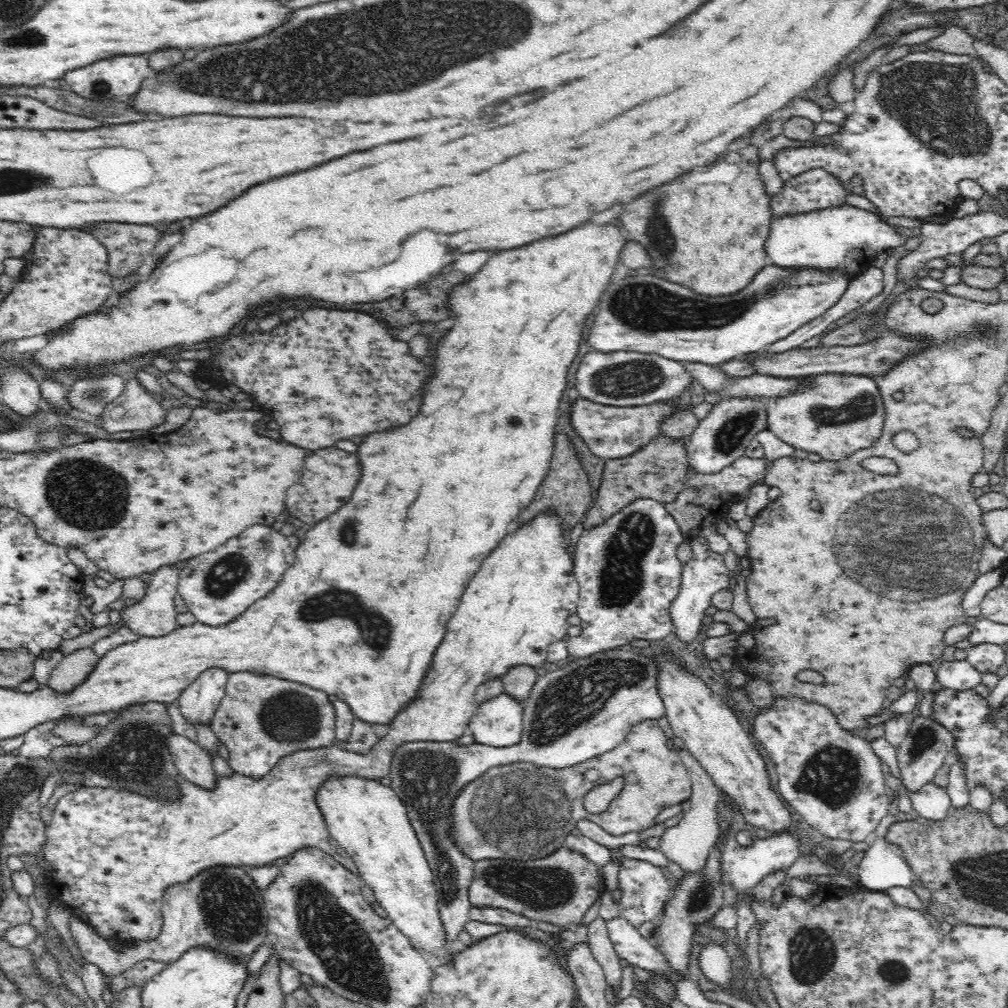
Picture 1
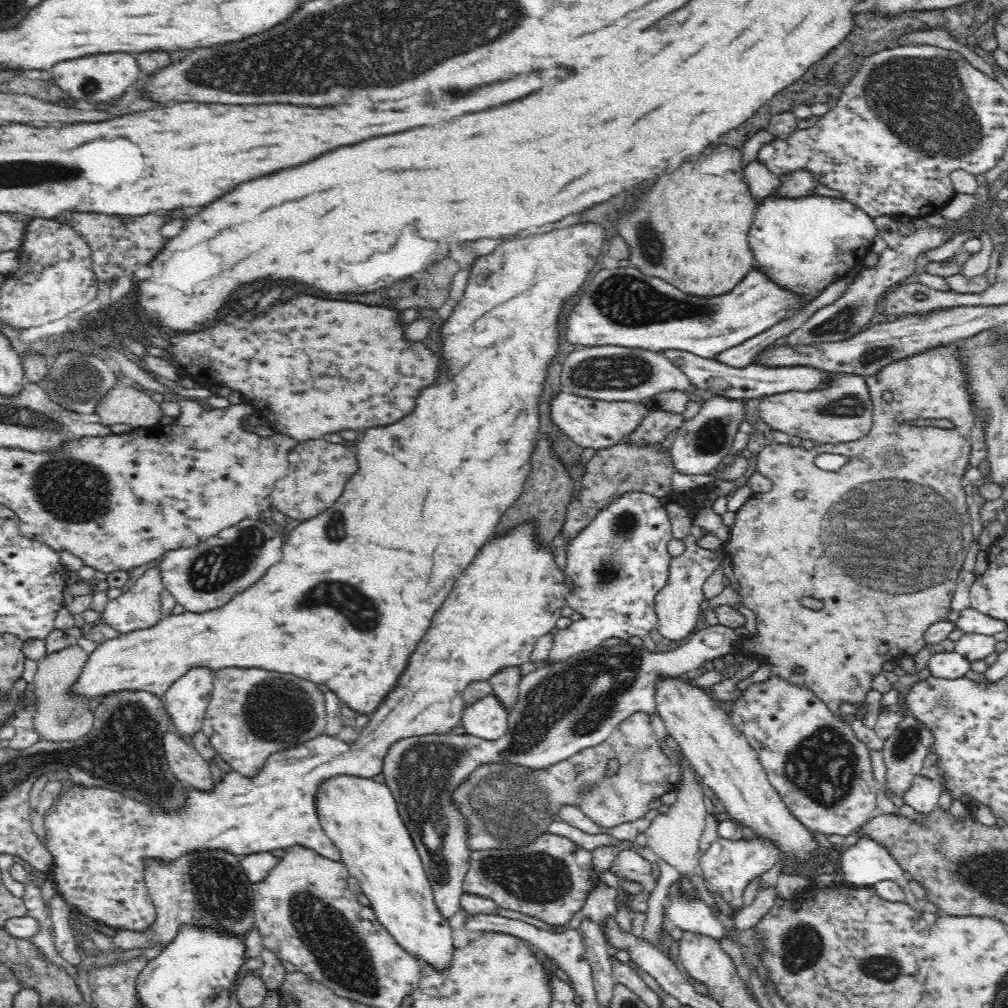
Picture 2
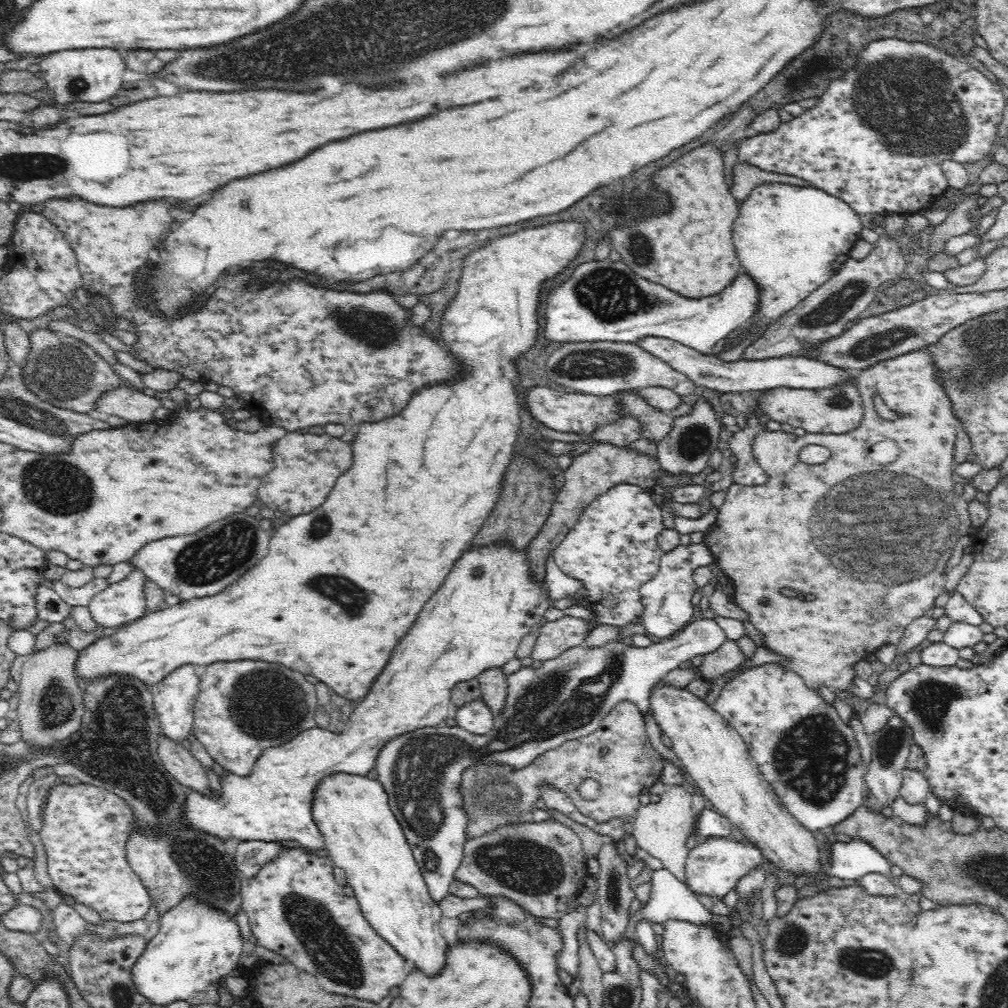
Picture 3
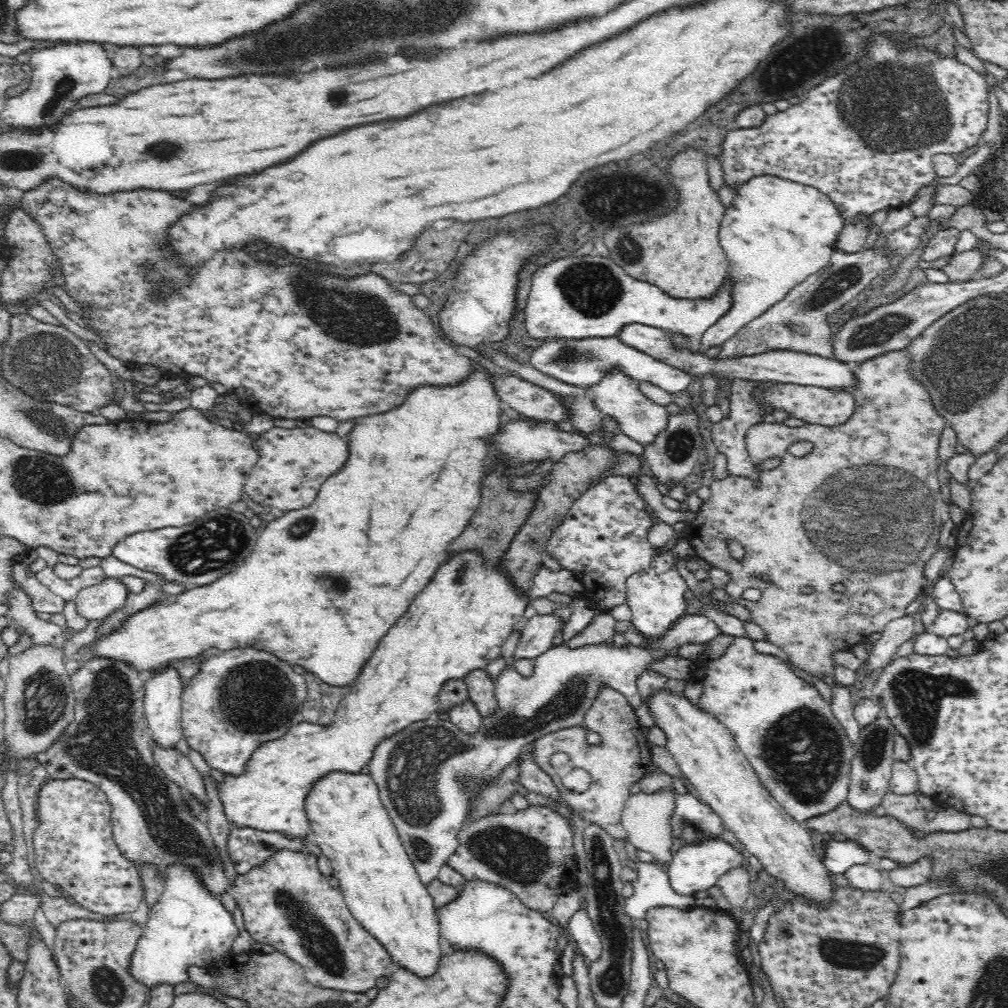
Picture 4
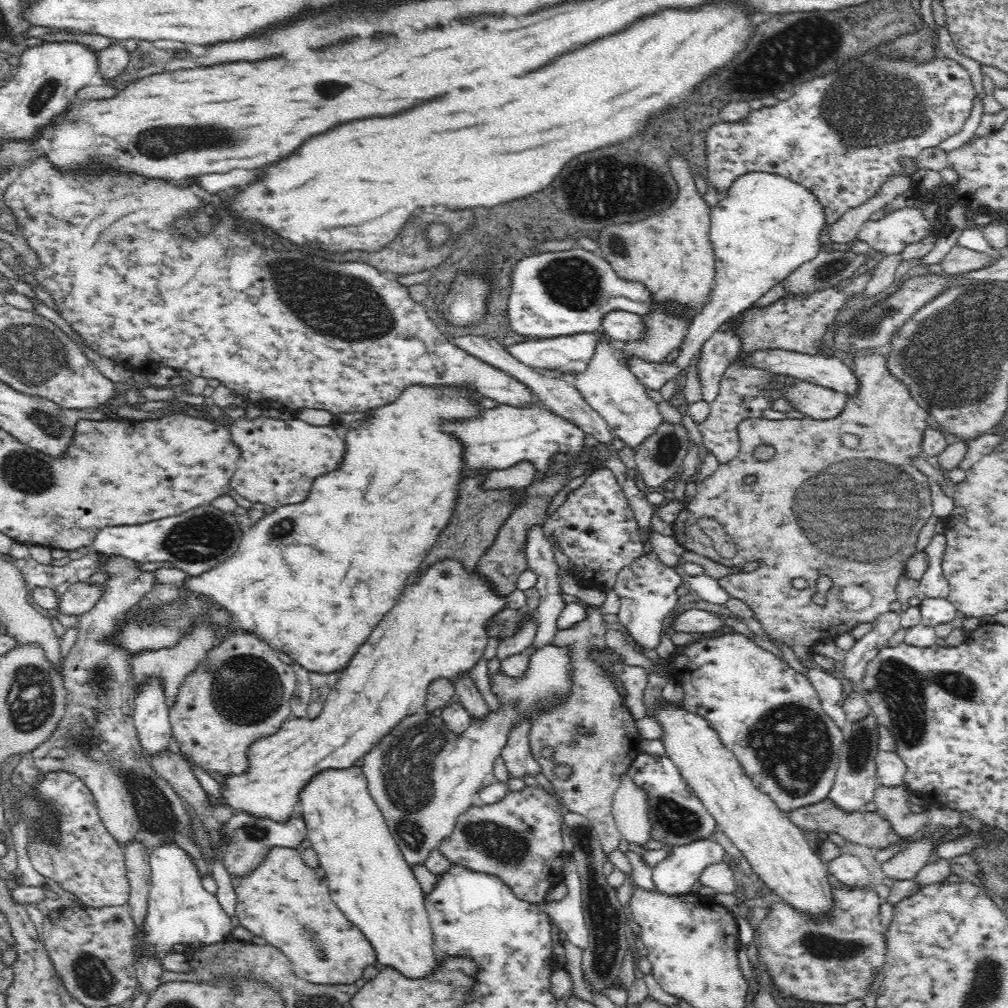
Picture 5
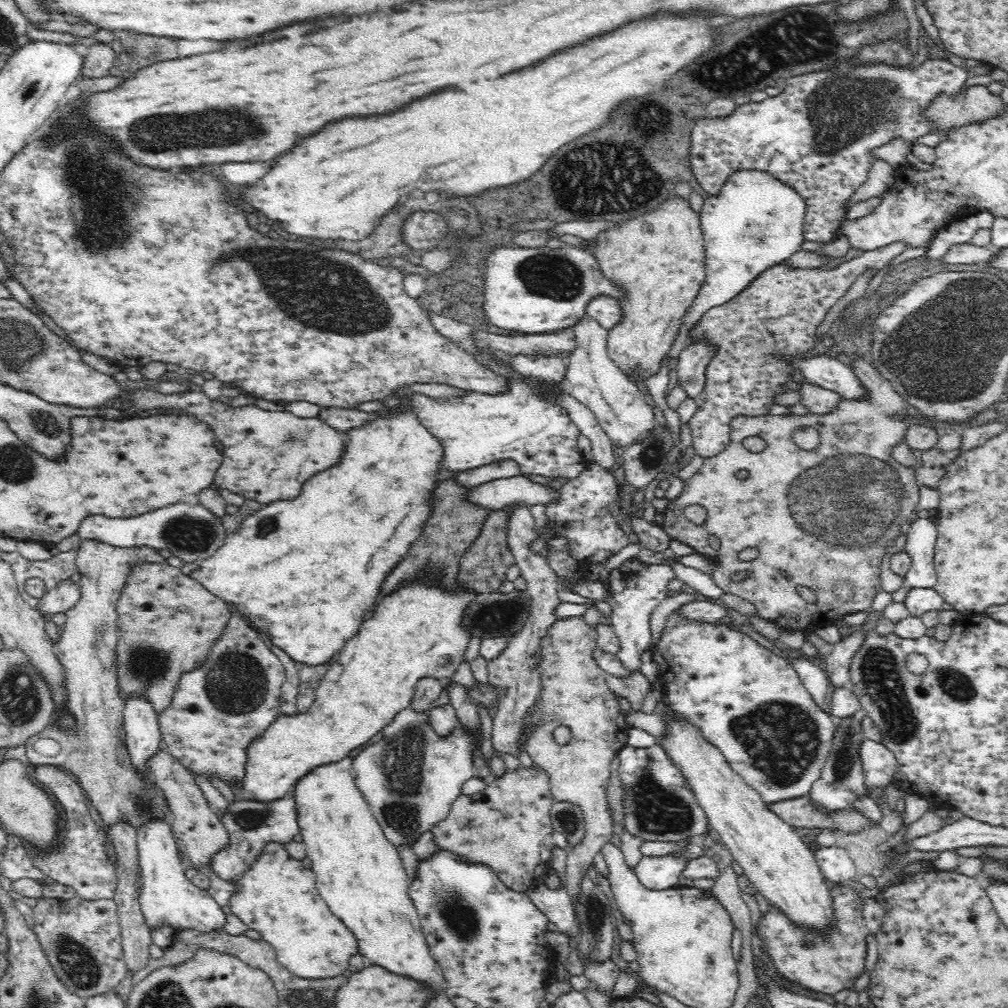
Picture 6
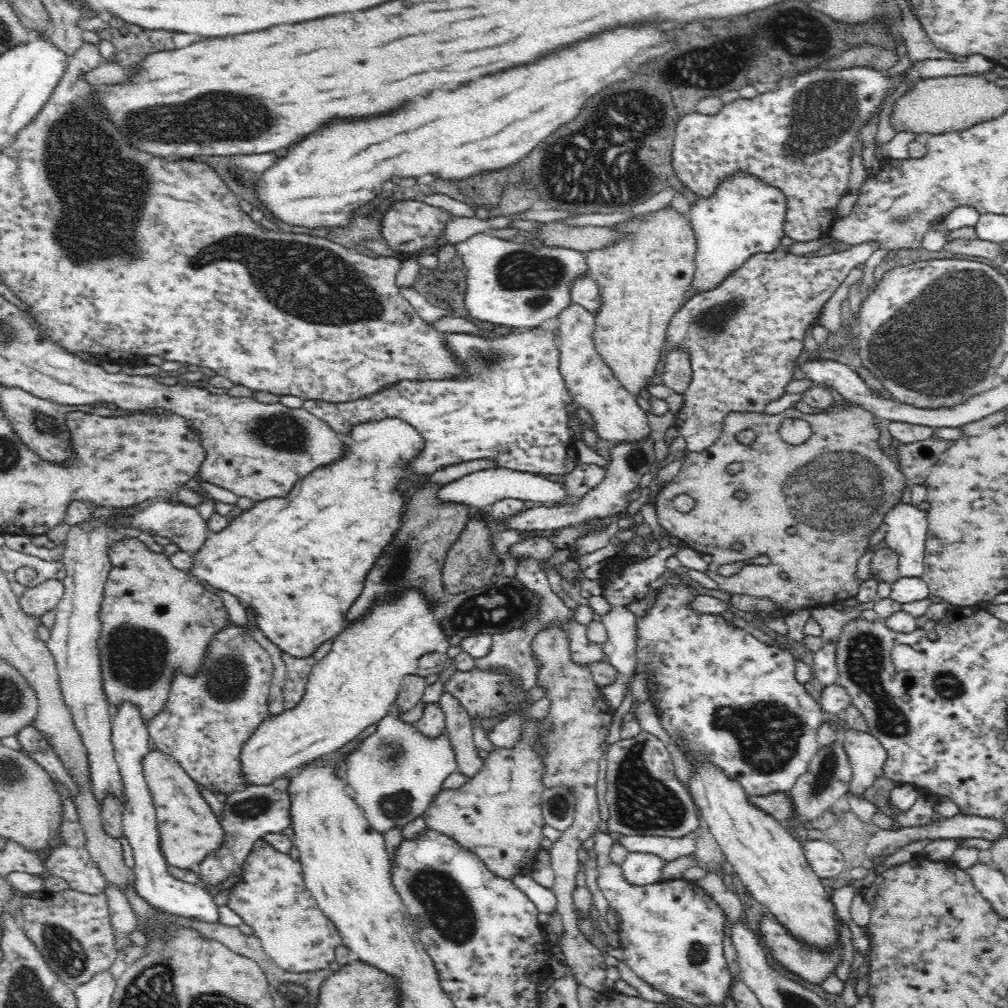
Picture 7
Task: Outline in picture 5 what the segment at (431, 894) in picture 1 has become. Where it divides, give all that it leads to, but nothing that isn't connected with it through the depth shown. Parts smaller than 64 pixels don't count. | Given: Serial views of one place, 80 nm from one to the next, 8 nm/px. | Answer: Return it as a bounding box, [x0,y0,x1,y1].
[299,766,437,979]

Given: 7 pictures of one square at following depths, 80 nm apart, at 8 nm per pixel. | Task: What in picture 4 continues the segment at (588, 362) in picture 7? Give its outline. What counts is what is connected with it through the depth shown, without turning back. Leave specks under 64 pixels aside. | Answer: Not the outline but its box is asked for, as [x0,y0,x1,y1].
[588,369,670,446]

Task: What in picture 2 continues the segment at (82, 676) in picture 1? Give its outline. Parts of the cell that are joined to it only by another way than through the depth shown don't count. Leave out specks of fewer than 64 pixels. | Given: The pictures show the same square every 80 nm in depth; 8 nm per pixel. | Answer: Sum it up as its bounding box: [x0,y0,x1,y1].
[28,645,95,742]

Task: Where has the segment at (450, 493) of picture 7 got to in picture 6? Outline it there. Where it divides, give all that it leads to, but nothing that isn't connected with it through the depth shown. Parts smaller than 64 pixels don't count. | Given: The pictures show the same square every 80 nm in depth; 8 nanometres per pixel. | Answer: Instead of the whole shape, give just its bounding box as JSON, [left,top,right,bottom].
[470,476,559,511]

